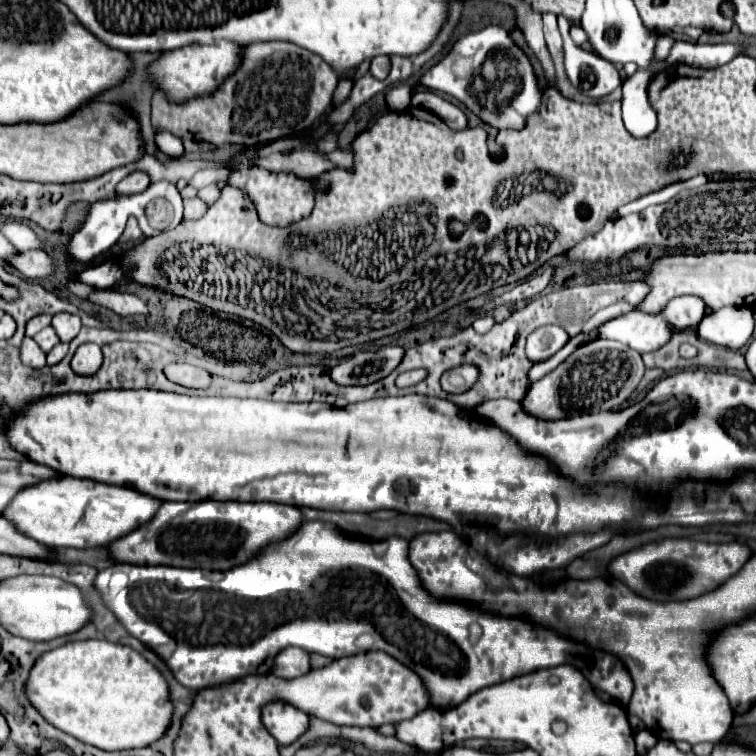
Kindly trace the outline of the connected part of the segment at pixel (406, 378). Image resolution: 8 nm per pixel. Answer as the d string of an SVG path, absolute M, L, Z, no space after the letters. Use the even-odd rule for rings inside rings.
M424 368L410 370L410 372L400 374L398 380L396 380L396 384L398 384L398 386L412 386L412 384L416 384L418 380L422 380L422 378L426 378L426 376L428 376L428 370L424 370Z

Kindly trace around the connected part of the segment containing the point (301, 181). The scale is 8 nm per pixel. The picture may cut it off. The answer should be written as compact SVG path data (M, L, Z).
M256 144L256 146L246 146L242 152L238 152L230 160L230 178L228 186L240 188L248 194L248 198L256 204L258 218L268 224L268 226L290 226L306 216L312 214L314 208L314 188L306 178L300 178L292 172L270 172L262 166L256 164L256 154L258 150L266 144Z

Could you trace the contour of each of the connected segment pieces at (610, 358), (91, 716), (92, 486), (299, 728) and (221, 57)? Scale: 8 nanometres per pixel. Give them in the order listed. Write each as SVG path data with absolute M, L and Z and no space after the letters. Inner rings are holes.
M592 340L572 352L552 374L546 374L536 384L530 384L522 408L542 420L570 418L582 412L600 412L620 408L636 390L644 376L640 354L616 340Z
M108 640L70 642L42 654L30 672L26 694L32 706L50 724L100 750L132 750L154 744L170 728L174 712L170 702L170 688L160 670L130 646L114 644Z
M62 476L62 478L44 480L36 486L28 486L24 490L20 490L2 516L12 520L20 532L28 534L36 542L50 546L50 548L60 548L60 546L64 546L64 548L100 548L100 546L106 548L114 540L120 540L122 536L134 532L138 526L148 524L148 520L156 514L156 508L160 508L160 504L162 504L162 500L144 496L142 492L136 492L134 488L128 488L128 486Z
M272 700L262 708L262 724L278 740L280 746L292 744L308 728L308 714L288 702Z
M216 42L212 46L186 46L172 52L164 52L160 60L156 60L150 66L152 78L156 78L158 88L162 88L172 102L186 102L190 98L210 94L214 88L218 88L236 68L238 68L238 52L240 46L232 42Z

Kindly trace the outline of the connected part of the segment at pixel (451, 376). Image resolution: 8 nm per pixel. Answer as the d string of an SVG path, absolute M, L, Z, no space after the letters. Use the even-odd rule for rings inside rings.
M464 364L464 366L458 366L454 370L448 370L444 376L442 376L442 388L446 392L464 392L468 390L478 378L478 368L476 366L470 366L470 364Z

